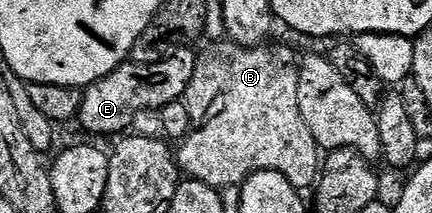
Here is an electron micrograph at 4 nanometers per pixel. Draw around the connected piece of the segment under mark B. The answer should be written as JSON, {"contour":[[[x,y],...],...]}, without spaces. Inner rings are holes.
{"contour":[[[222,40],[216,44],[208,47],[209,51],[206,54],[202,53],[198,57],[197,63],[195,64],[195,76],[191,76],[191,84],[187,88],[183,101],[187,106],[187,112],[190,114],[190,130],[189,134],[179,142],[179,145],[175,150],[175,157],[177,165],[186,179],[194,182],[202,182],[208,186],[213,187],[218,192],[224,192],[228,186],[241,186],[250,178],[253,173],[259,168],[259,162],[257,162],[257,153],[269,154],[268,165],[277,169],[283,176],[287,176],[287,180],[291,180],[291,184],[297,189],[305,192],[308,191],[309,186],[312,187],[314,182],[317,180],[321,171],[321,149],[317,145],[317,141],[311,134],[311,130],[307,127],[307,124],[303,121],[302,113],[299,111],[299,76],[297,75],[297,68],[299,65],[298,55],[293,55],[291,51],[285,46],[269,46],[270,44],[262,44],[252,48],[242,48],[232,40]],[[285,136],[291,136],[292,140],[301,144],[305,142],[307,144],[307,154],[301,154],[297,158],[298,166],[293,163],[293,158],[289,154],[284,154],[281,151],[281,141],[284,140]]]}

